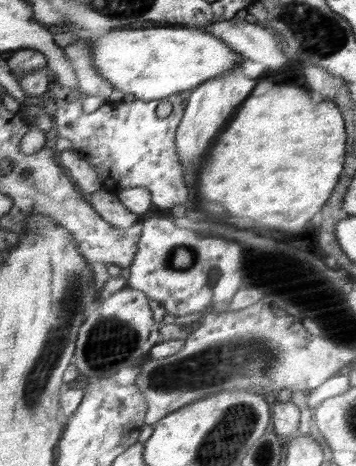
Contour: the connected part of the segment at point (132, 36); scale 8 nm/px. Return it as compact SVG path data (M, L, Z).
M152 27L152 29L126 29L108 32L93 39L91 47L93 66L98 75L109 81L115 89L123 94L134 95L138 100L166 100L174 94L193 90L201 83L221 73L242 66L244 57L234 51L228 43L200 30L190 27Z

